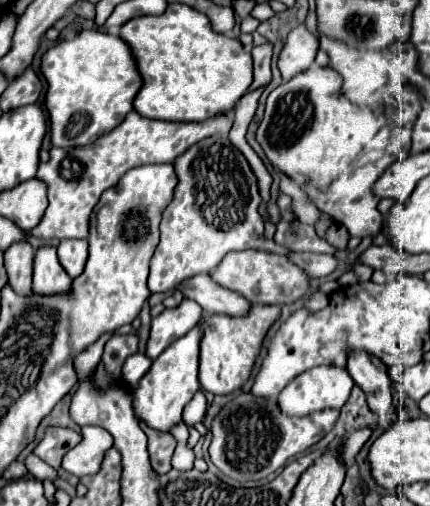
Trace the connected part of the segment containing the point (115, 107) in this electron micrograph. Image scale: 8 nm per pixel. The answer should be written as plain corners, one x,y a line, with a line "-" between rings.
82,31
72,41
62,41
42,59
42,73
48,81
46,107
50,113
50,135
54,147
82,147
92,145
94,139
116,129
124,117
134,109
136,93
142,87
142,77
136,67
134,53
122,37
104,31

